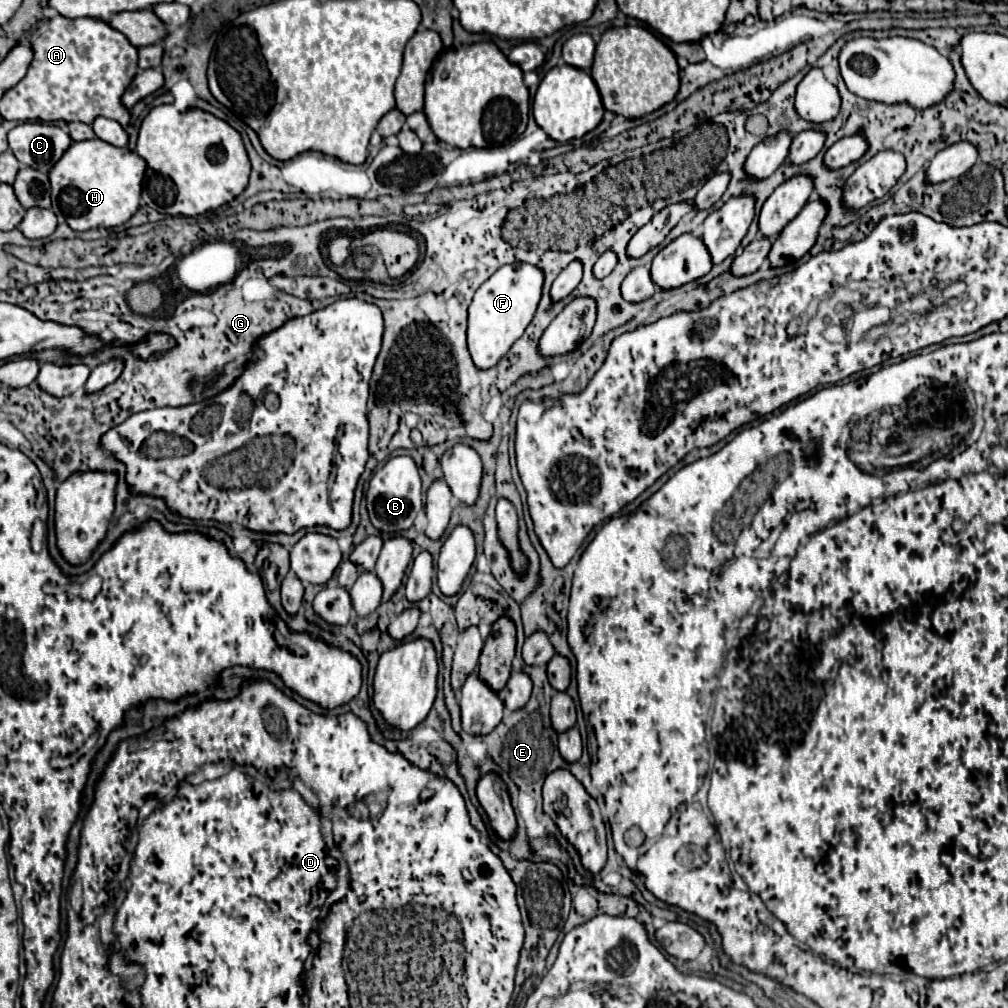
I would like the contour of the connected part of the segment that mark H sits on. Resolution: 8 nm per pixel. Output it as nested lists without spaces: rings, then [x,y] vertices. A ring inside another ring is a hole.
[[[100,138],[72,142],[68,152],[54,164],[50,170],[52,184],[52,210],[56,216],[62,216],[72,230],[90,230],[90,228],[116,228],[124,224],[138,208],[140,208],[140,192],[142,192],[142,176],[146,170],[146,162],[128,148],[112,146]]]

